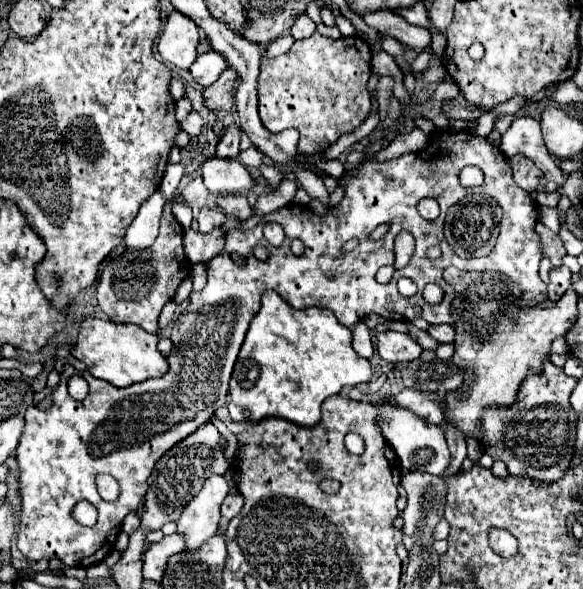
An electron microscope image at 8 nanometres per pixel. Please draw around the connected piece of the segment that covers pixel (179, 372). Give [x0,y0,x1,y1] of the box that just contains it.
[17,130,547,568]

